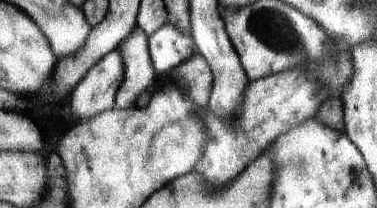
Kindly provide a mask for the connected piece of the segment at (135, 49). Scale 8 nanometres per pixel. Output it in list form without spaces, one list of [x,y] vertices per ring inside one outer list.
[[[135,27],[129,38],[118,47],[125,60],[125,79],[116,95],[118,109],[136,106],[138,97],[152,89],[158,80],[149,56],[147,37],[141,29]]]

